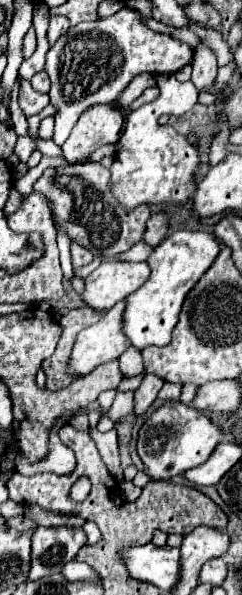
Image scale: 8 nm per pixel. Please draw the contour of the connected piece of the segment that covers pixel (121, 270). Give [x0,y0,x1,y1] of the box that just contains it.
[82,262,150,310]

